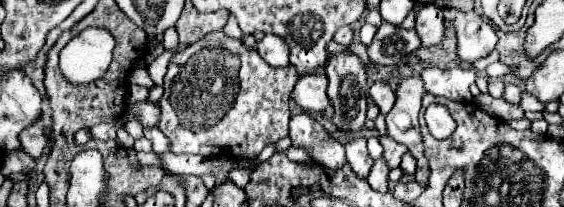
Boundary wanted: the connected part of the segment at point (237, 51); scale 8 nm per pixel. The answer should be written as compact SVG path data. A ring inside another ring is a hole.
M213 31L171 57L159 129L171 141L173 153L255 159L265 145L285 137L291 117L289 95L297 79L293 65L269 67L257 49L245 47L241 39L231 39L223 31Z

